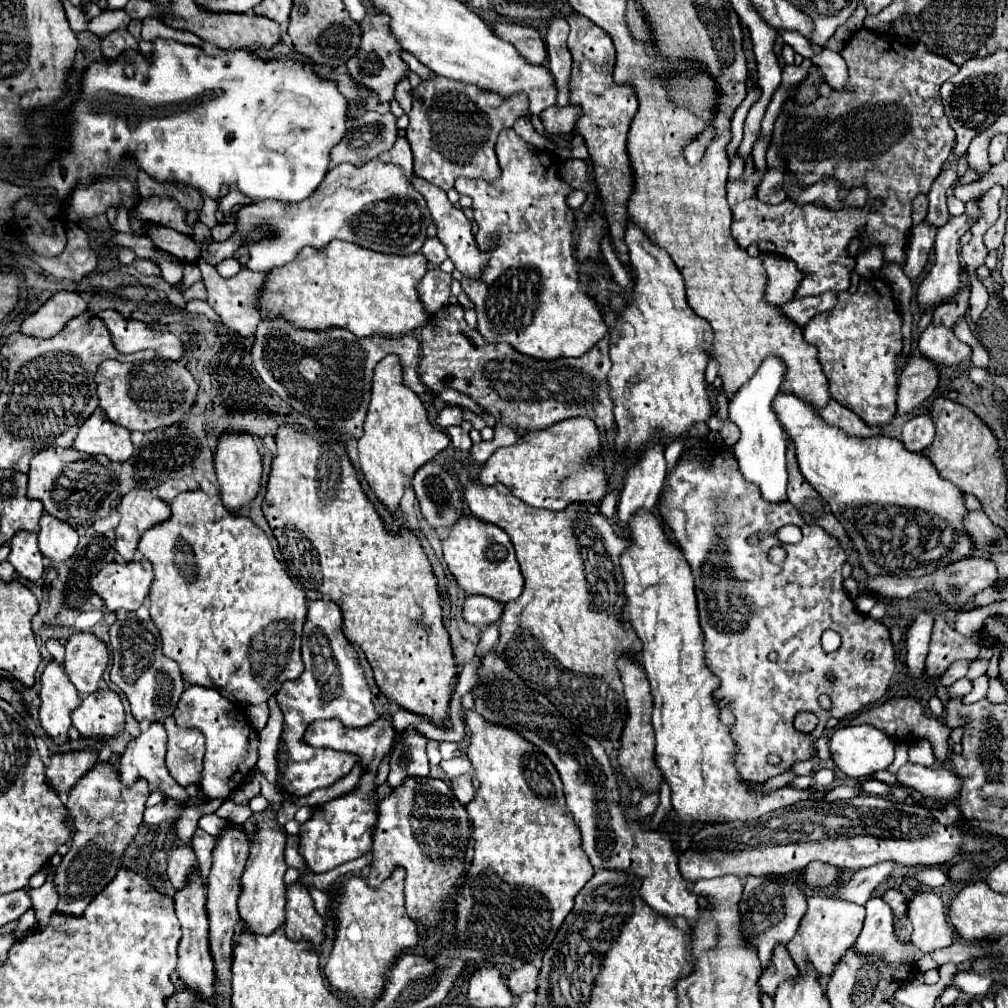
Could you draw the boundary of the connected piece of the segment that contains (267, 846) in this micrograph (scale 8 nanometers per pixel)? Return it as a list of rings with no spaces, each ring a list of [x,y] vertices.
[[[264,820],[260,830],[250,846],[250,862],[246,864],[246,874],[242,874],[242,894],[238,896],[238,914],[244,922],[246,930],[254,934],[272,934],[284,924],[284,908],[286,908],[286,888],[282,878],[286,874],[284,862],[284,842],[286,832],[282,828],[274,828],[276,820]]]

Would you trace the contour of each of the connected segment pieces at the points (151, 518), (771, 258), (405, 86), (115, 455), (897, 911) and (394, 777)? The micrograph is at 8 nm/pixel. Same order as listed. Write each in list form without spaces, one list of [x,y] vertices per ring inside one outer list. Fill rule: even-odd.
[[[130,490],[120,502],[120,524],[116,528],[116,550],[126,560],[136,558],[138,540],[150,526],[170,518],[170,506],[148,490]]]
[[[760,254],[760,258],[768,272],[766,300],[774,306],[786,304],[794,298],[802,282],[802,272],[798,270],[796,262],[790,262],[790,258],[782,258],[778,254]]]
[[[402,78],[400,82],[398,82],[398,86],[396,86],[396,94],[394,94],[394,100],[400,104],[400,108],[408,114],[410,112],[410,82],[408,82],[408,78]]]
[[[96,408],[94,414],[82,424],[72,448],[84,454],[104,454],[112,462],[124,462],[132,454],[130,430],[110,422],[106,412]]]
[[[888,890],[884,896],[882,896],[884,900],[886,900],[886,904],[892,908],[892,912],[894,912],[894,918],[904,918],[906,916],[906,910],[908,910],[908,900],[906,900],[906,896],[900,892],[900,890]]]
[[[406,728],[402,734],[400,744],[394,748],[392,760],[390,760],[390,774],[388,774],[388,786],[394,790],[402,786],[402,780],[406,778],[426,778],[430,772],[428,756],[426,756],[426,738],[414,732],[412,728]]]

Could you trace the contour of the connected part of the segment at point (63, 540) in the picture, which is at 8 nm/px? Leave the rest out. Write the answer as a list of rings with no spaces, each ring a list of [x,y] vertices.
[[[44,514],[40,518],[40,532],[38,532],[38,546],[40,552],[52,562],[68,560],[78,546],[78,534],[66,522]]]

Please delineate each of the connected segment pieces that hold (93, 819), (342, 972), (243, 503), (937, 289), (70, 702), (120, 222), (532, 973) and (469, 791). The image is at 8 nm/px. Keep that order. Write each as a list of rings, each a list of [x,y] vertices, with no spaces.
[[[96,764],[86,776],[80,778],[80,782],[68,792],[68,802],[66,802],[66,810],[70,814],[72,820],[72,842],[70,842],[70,850],[66,856],[62,856],[60,864],[54,868],[54,886],[56,892],[60,896],[56,912],[58,914],[68,914],[68,916],[76,916],[80,918],[86,910],[86,906],[90,904],[90,900],[94,900],[96,894],[102,892],[102,886],[108,886],[114,878],[114,874],[118,872],[120,864],[122,864],[122,856],[124,850],[130,846],[130,842],[134,840],[134,836],[140,830],[142,824],[142,814],[144,814],[144,802],[148,798],[148,784],[144,780],[134,782],[130,788],[122,786],[120,776],[118,776],[118,768],[114,764]]]
[[[396,868],[378,890],[370,888],[360,876],[348,878],[340,896],[334,898],[334,914],[338,932],[330,960],[324,968],[326,978],[340,990],[354,998],[360,1006],[372,1006],[384,992],[386,972],[396,958],[418,946],[418,926],[404,910],[404,870]]]
[[[222,434],[218,448],[216,448],[216,460],[214,470],[220,484],[220,498],[226,508],[230,508],[232,514],[246,514],[250,504],[260,492],[260,476],[262,476],[262,458],[256,446],[256,440],[246,434]]]
[[[970,200],[966,202],[966,210],[962,216],[950,218],[942,228],[938,228],[936,234],[936,262],[932,266],[932,270],[928,272],[928,276],[922,280],[920,288],[918,288],[918,304],[920,310],[928,310],[934,306],[940,306],[942,302],[950,300],[956,296],[956,292],[960,290],[960,256],[958,256],[958,246],[960,246],[960,238],[970,230],[970,226],[974,224],[974,218],[978,218],[978,200]]]
[[[54,660],[44,668],[40,684],[40,726],[56,744],[64,744],[72,726],[70,714],[80,706],[82,700],[74,690],[74,684],[66,678],[64,666]]]
[[[118,210],[118,214],[116,214],[116,222],[114,222],[110,228],[116,230],[116,232],[132,234],[132,230],[130,230],[130,216],[128,216],[128,210]]]
[[[524,964],[520,970],[512,972],[508,978],[508,988],[514,996],[524,992],[534,992],[538,988],[538,974],[540,970],[534,964]]]
[[[462,774],[458,778],[450,778],[452,784],[452,792],[456,796],[456,800],[466,806],[472,798],[474,798],[474,788],[472,788],[472,776],[470,774]]]

